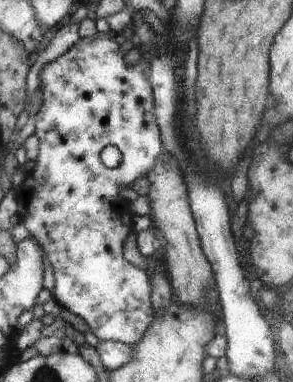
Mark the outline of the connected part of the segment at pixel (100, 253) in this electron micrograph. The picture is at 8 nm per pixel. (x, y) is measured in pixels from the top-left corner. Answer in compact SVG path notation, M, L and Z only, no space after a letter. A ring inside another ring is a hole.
M109 37L79 39L66 53L44 65L39 77L42 103L34 115L39 156L34 169L26 172L25 180L17 190L16 201L21 223L45 249L53 267L53 298L61 307L83 319L101 342L110 340L133 347L143 339L155 312L149 275L122 255L124 242L134 230L134 214L119 199L119 189L131 187L135 179L151 173L157 157L164 150L155 121L149 65L141 58L138 64L127 66L120 46L121 43ZM108 145L115 146L123 156L115 169L108 169L100 159L101 152Z

